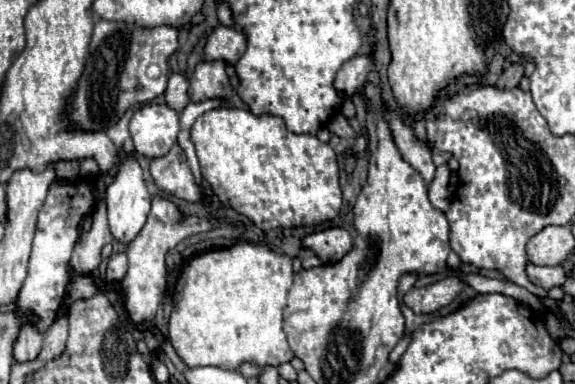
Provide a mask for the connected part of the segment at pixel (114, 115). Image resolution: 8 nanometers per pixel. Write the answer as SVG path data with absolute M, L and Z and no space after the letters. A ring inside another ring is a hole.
M98 19L90 41L86 69L80 77L78 91L70 99L72 123L84 131L106 131L126 113L130 105L146 103L160 97L166 91L166 81L170 77L168 57L176 51L176 47L178 31L174 27L162 25L154 29L140 29L128 23L112 23ZM152 63L156 63L160 69L158 77L148 75L148 67Z

